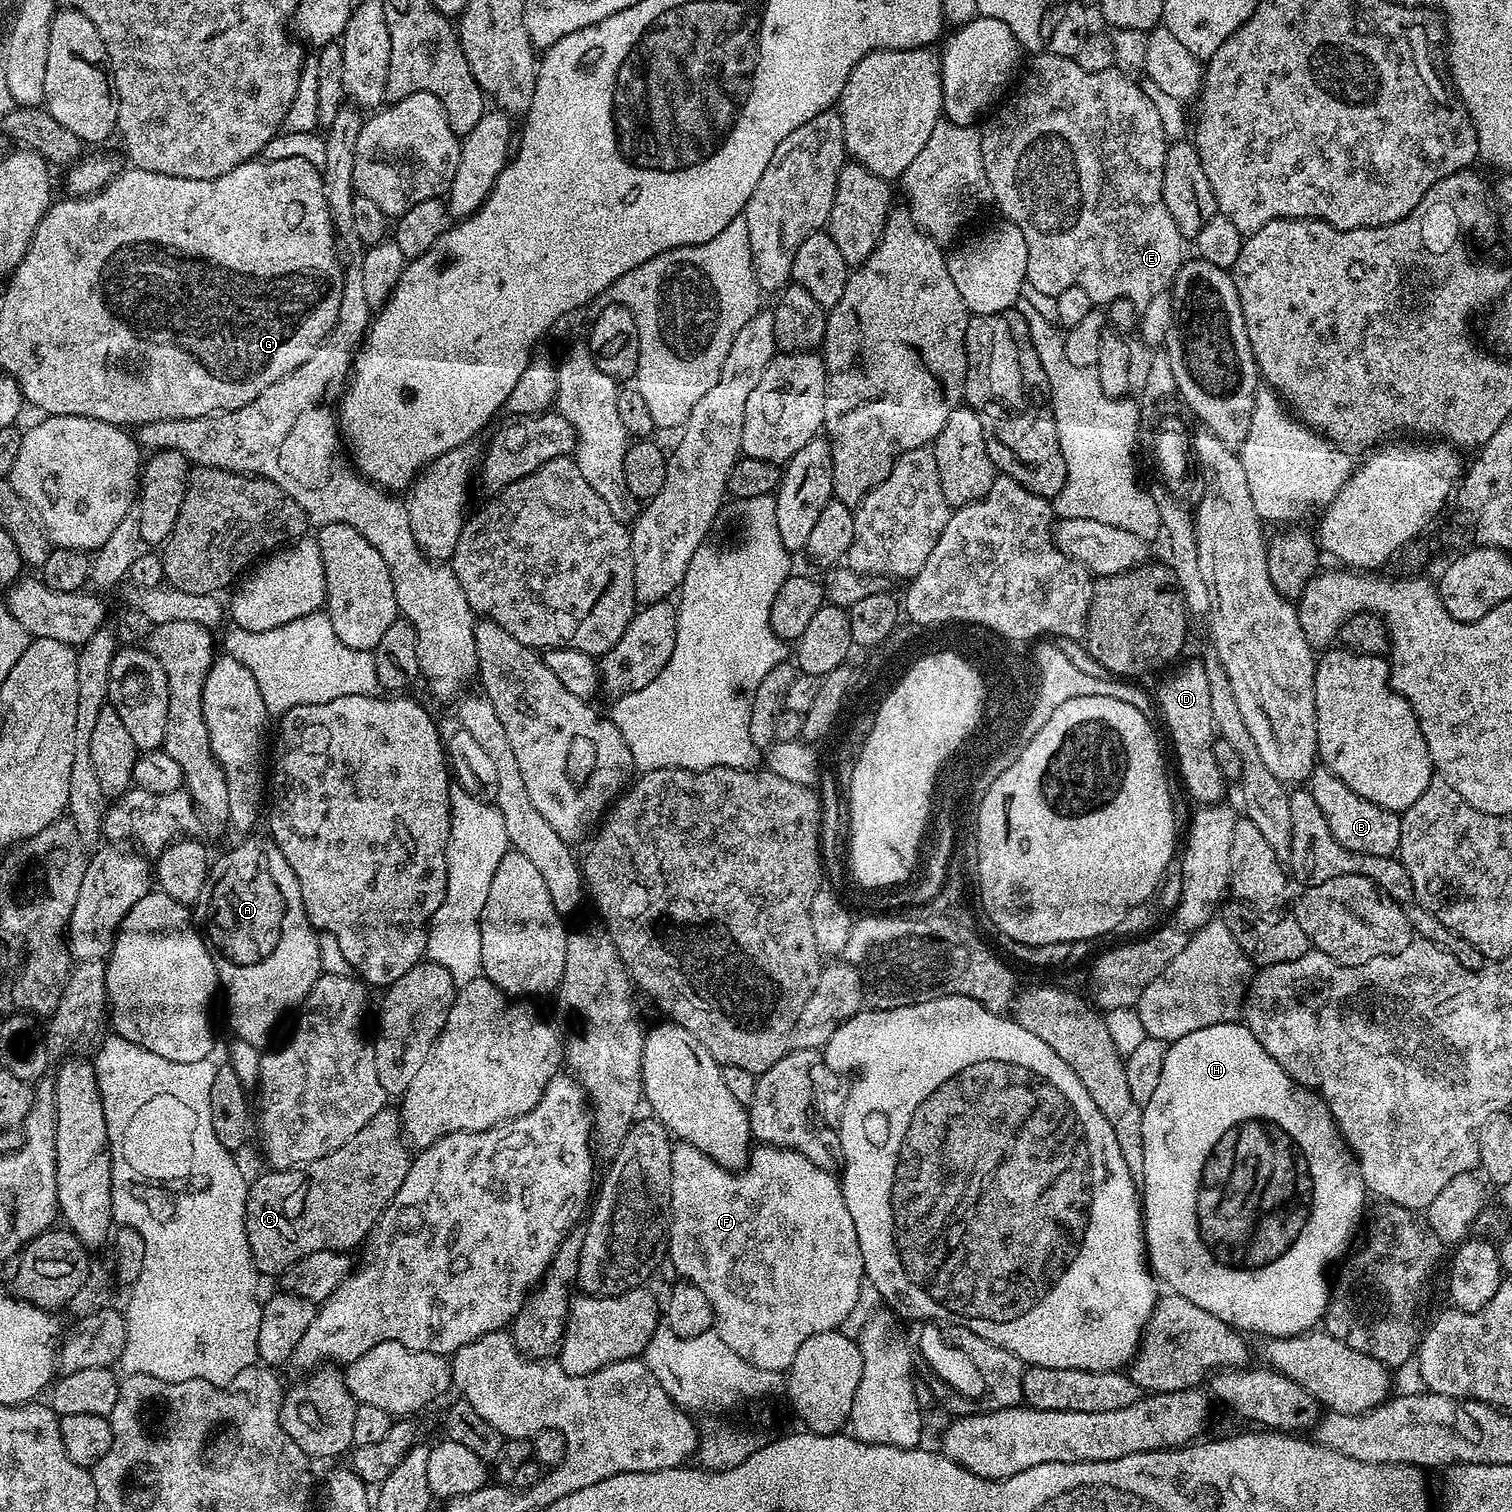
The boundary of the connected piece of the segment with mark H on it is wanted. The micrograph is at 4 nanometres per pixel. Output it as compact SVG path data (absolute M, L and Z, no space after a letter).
M1233 1022L1231 1024L1219 1024L1218 1026L1206 1026L1202 1030L1194 1030L1182 1038L1171 1041L1168 1044L1166 1062L1162 1062L1162 1076L1158 1078L1158 1086L1155 1087L1154 1095L1151 1096L1150 1102L1146 1102L1142 1107L1144 1110L1142 1114L1142 1150L1144 1151L1142 1219L1144 1222L1144 1246L1146 1249L1146 1259L1151 1271L1154 1273L1155 1279L1163 1287L1165 1284L1168 1287L1165 1289L1169 1293L1187 1298L1188 1301L1194 1302L1194 1306L1214 1314L1214 1318L1222 1318L1222 1322L1226 1322L1228 1327L1235 1328L1244 1334L1249 1334L1248 1332L1265 1332L1263 1335L1271 1338L1274 1336L1303 1336L1305 1332L1313 1331L1323 1321L1324 1314L1328 1310L1328 1297L1330 1295L1328 1263L1336 1259L1336 1261L1339 1261L1349 1251L1350 1245L1353 1243L1352 1235L1355 1232L1357 1235L1358 1229L1362 1224L1362 1217L1366 1212L1366 1207L1364 1208L1366 1189L1364 1179L1360 1173L1360 1165L1356 1163L1356 1157L1352 1155L1351 1148L1349 1148L1347 1142L1341 1136L1340 1129L1336 1127L1336 1119L1330 1114L1330 1110L1324 1104L1324 1099L1317 1096L1312 1089L1303 1088L1296 1080L1289 1078L1286 1070L1282 1070L1282 1066L1278 1066L1278 1062L1274 1062L1274 1058L1270 1058L1270 1054L1266 1054L1266 1050L1262 1050L1262 1042L1258 1042L1258 1038L1254 1038L1254 1034L1250 1034L1247 1026L1242 1022Z

